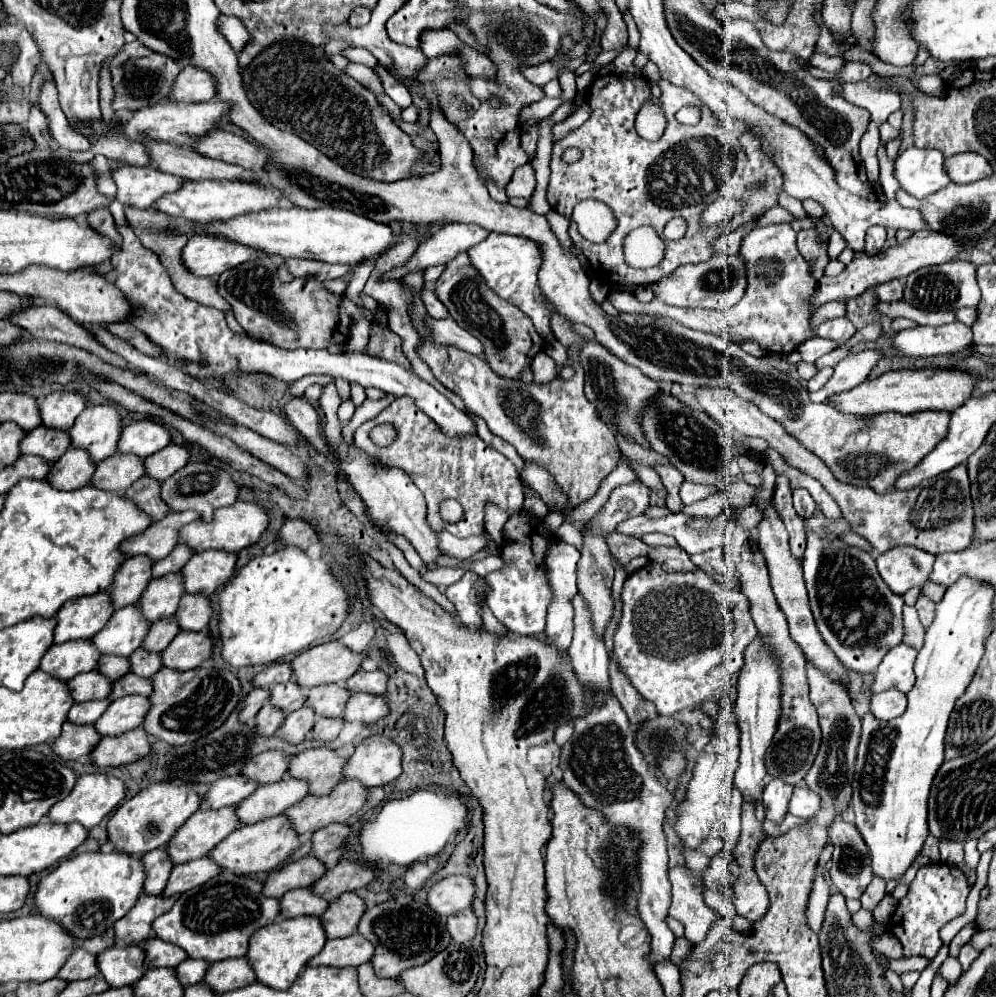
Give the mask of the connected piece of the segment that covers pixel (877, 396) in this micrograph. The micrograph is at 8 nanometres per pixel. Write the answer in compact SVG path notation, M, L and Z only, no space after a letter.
M900 369L886 371L876 379L866 379L850 391L844 391L832 399L832 407L840 413L874 415L874 413L918 413L918 411L954 411L972 393L980 379L966 371L940 371L940 369Z

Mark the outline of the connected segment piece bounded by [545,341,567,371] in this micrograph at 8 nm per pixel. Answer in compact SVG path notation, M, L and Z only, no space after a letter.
M553 341L545 352L555 360L558 371L562 369L562 363L567 359L567 349L558 341Z

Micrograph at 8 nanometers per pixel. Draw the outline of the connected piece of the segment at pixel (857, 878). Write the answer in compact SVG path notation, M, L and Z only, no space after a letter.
M842 817L830 827L830 841L834 847L830 867L832 883L846 899L858 899L872 881L868 847L856 827L842 821Z

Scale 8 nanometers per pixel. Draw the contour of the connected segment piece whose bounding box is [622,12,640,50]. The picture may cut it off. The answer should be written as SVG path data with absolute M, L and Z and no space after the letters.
M629 12L622 13L622 15L624 17L624 21L628 29L628 45L633 47L635 50L638 50L640 42L640 33L636 27L633 17Z

